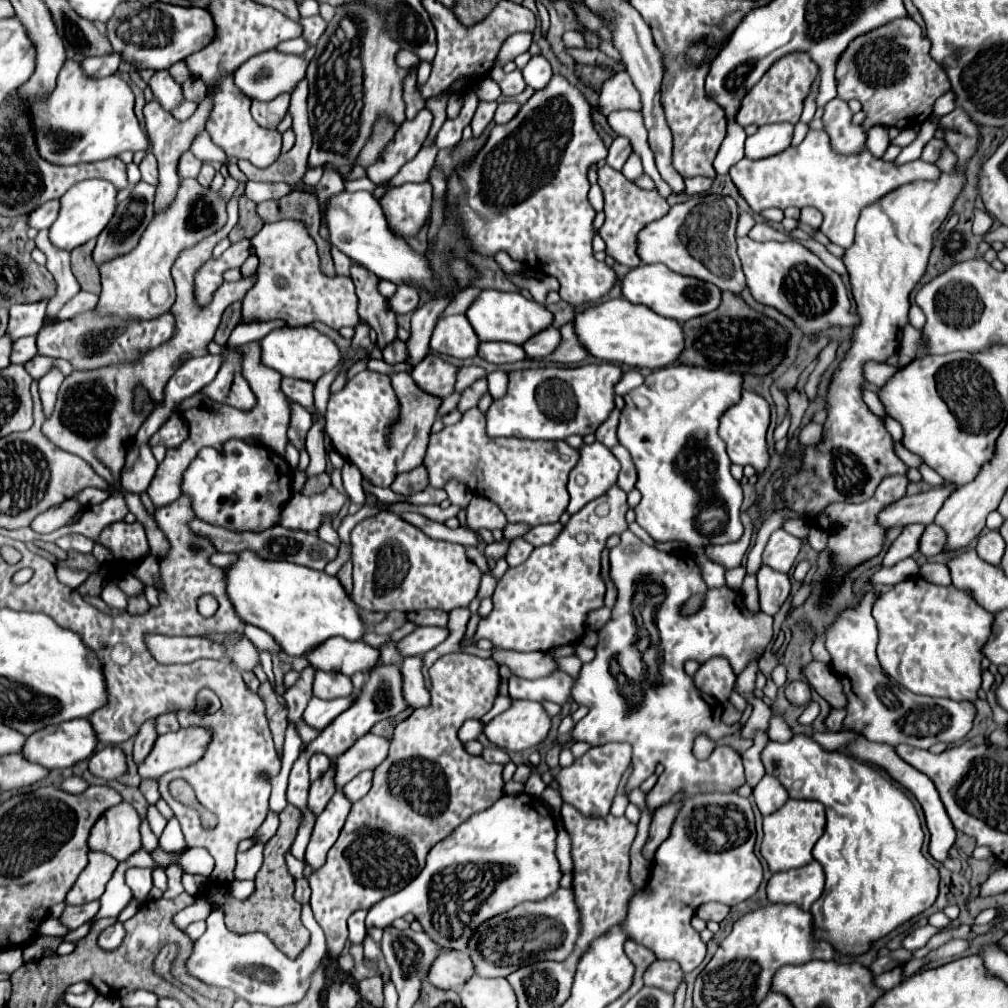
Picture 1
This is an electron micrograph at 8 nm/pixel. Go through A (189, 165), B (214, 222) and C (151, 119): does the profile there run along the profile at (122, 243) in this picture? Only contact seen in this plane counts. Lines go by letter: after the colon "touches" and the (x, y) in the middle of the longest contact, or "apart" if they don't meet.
A: apart
B: touches (134, 247)
C: touches (153, 200)

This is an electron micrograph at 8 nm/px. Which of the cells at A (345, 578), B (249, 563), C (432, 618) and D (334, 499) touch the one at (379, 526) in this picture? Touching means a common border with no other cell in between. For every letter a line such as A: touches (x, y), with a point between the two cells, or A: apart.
A: touches (352, 577)
B: touches (353, 601)
C: touches (427, 609)
D: apart

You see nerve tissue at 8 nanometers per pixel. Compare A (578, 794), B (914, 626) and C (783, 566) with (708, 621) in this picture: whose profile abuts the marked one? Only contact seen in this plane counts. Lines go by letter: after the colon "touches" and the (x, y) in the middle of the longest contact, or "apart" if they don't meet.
A: touches (619, 741)
B: apart
C: apart

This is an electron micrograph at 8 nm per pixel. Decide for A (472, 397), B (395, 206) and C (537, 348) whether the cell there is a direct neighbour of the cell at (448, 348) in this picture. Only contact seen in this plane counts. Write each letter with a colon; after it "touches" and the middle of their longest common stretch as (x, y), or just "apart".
A: apart
B: apart
C: apart

